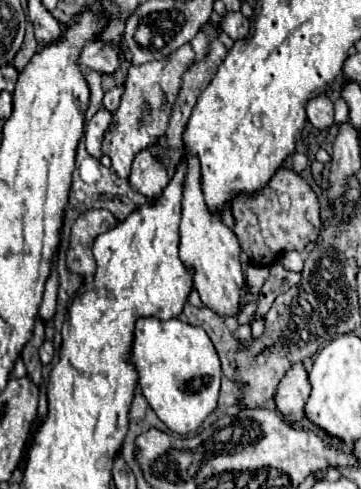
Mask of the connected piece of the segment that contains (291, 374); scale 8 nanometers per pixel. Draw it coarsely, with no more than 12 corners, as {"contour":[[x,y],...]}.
{"contour":[[295,364],[279,382],[275,406],[293,424],[309,398],[305,366]]}

